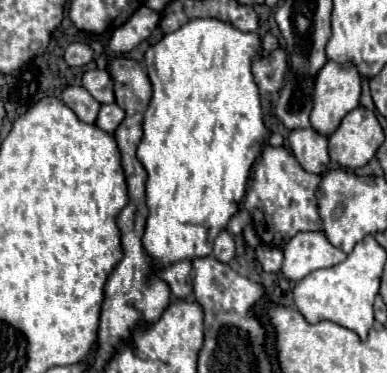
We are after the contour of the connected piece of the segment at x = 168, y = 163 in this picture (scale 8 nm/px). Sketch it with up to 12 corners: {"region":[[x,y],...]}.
{"region":[[255,32],[146,52],[138,160],[156,268],[212,254],[266,126]]}

